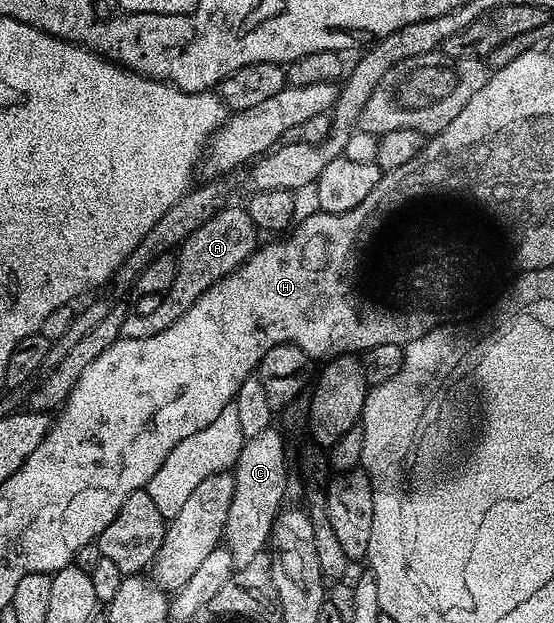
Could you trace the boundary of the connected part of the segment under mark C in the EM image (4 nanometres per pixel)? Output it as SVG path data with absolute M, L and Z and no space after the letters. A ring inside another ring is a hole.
M272 427L246 438L240 444L239 458L233 466L233 503L229 503L229 519L225 519L223 541L239 567L253 563L253 559L257 559L257 555L268 548L275 516L285 505L289 468L288 444L284 434L280 430L278 433L277 429Z

